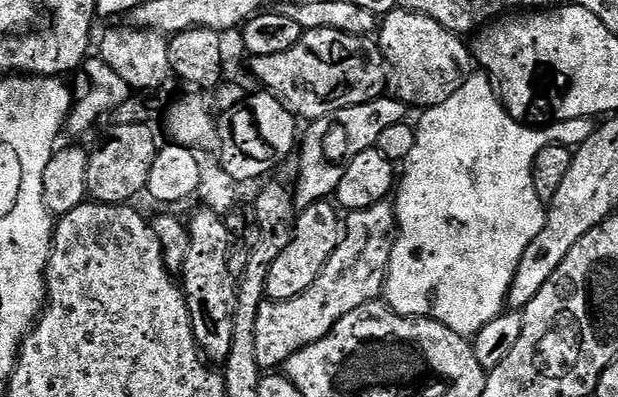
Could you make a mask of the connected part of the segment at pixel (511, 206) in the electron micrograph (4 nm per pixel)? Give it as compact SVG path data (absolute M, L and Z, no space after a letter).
M471 74L461 83L459 90L455 90L455 94L451 94L451 98L447 98L447 102L439 102L433 108L424 109L420 116L421 121L416 121L415 124L417 130L415 147L412 148L408 158L403 161L405 173L402 176L400 173L399 187L395 192L397 235L391 250L389 272L385 276L383 300L400 316L428 316L430 320L437 320L443 326L455 330L455 334L472 338L477 335L479 330L483 330L483 326L487 326L487 322L491 322L496 316L506 311L509 287L515 278L515 270L523 258L523 250L527 250L527 246L531 246L531 242L535 242L535 234L539 234L539 230L543 230L545 225L547 204L546 201L539 198L539 194L535 194L535 182L533 181L535 154L539 154L539 150L543 150L543 146L548 144L564 144L566 146L582 144L593 133L595 124L588 116L553 122L548 126L522 124L502 106L492 80L485 74Z

